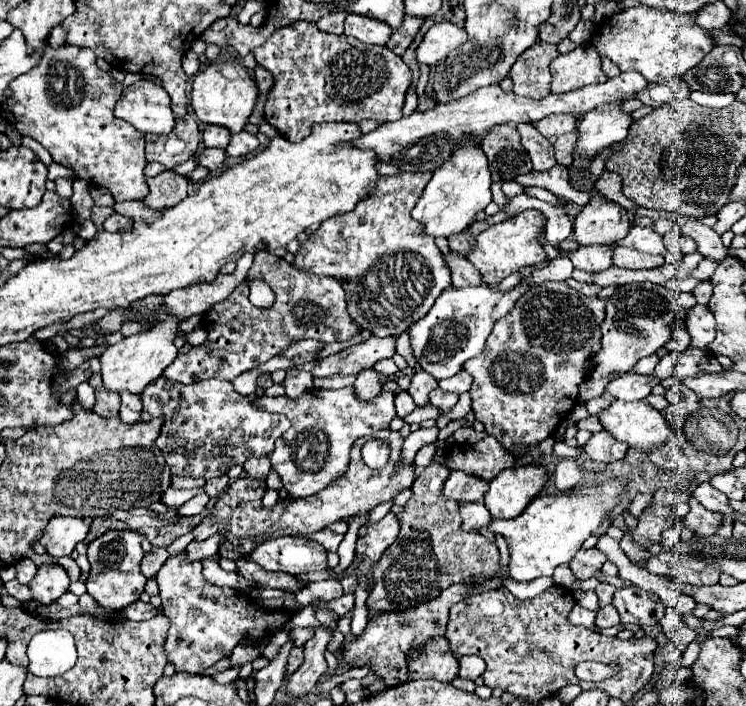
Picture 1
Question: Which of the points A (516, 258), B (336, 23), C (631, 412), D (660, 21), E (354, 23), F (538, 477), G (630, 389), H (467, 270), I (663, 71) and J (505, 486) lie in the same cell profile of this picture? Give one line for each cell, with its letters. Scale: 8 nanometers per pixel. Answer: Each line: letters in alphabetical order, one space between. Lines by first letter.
A
B
C
D I
E
F J
G
H

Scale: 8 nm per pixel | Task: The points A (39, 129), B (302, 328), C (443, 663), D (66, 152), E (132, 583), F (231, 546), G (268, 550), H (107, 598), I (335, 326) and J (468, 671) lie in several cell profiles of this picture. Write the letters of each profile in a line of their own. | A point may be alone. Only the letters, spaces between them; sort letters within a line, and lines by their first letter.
A D
B I
C
E H
F
G
J

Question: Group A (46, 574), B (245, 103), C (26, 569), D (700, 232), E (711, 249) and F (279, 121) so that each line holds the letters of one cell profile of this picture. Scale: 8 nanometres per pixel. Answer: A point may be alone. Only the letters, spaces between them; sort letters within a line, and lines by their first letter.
A
B
C
D E
F

